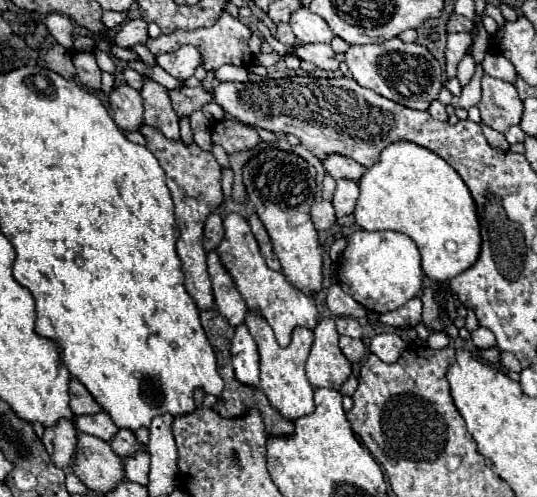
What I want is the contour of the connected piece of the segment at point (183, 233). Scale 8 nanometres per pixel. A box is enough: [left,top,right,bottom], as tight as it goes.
[140,126,222,310]

